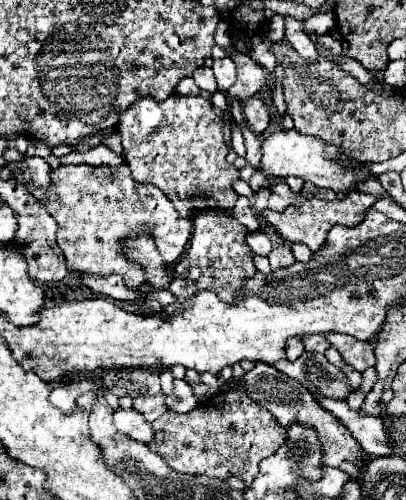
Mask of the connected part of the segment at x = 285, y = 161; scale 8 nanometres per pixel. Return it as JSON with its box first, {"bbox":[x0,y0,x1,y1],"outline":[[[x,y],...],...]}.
{"bbox":[262,129,374,191],"outline":[[[282,129],[262,141],[262,171],[272,173],[276,177],[296,175],[316,187],[324,187],[332,191],[350,191],[354,183],[374,177],[368,169],[346,169],[340,159],[334,159],[336,155],[338,155],[338,147],[326,147],[326,143],[322,143],[320,139],[302,135],[296,129],[292,131]]]}

